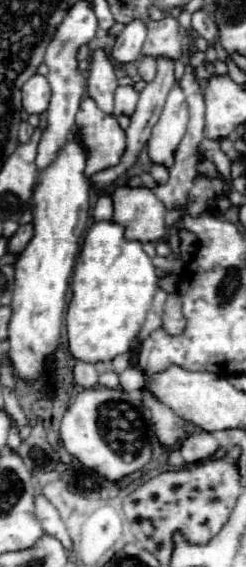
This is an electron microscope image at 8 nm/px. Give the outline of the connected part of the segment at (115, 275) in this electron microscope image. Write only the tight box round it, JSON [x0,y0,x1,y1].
[67,222,157,362]

